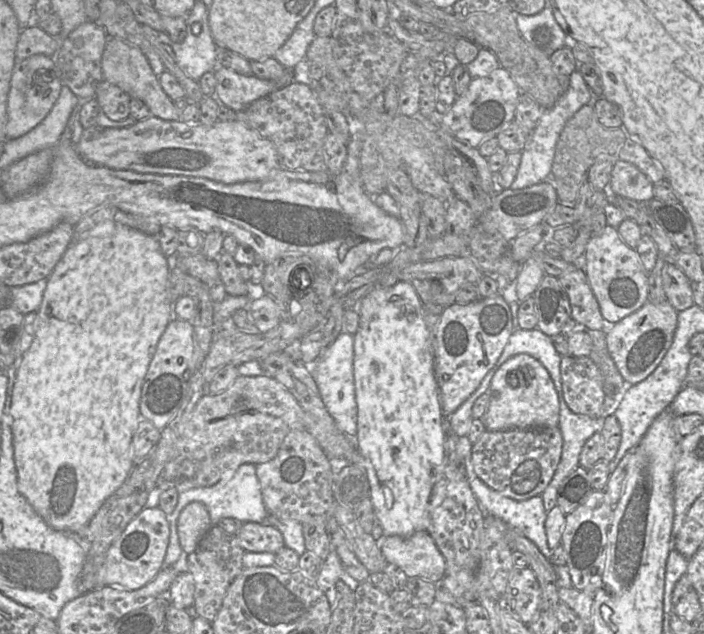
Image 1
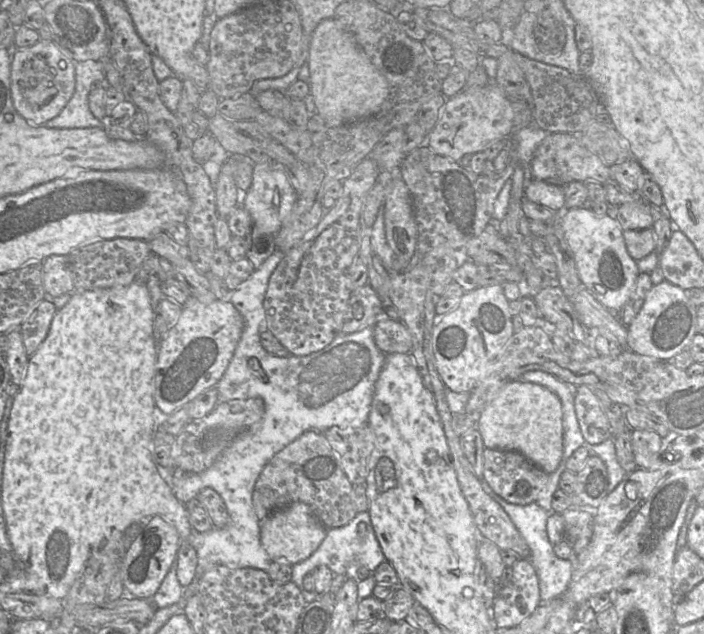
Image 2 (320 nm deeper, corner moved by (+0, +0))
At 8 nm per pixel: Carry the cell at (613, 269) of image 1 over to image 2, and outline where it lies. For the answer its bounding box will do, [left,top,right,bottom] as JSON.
[561,207,639,312]

